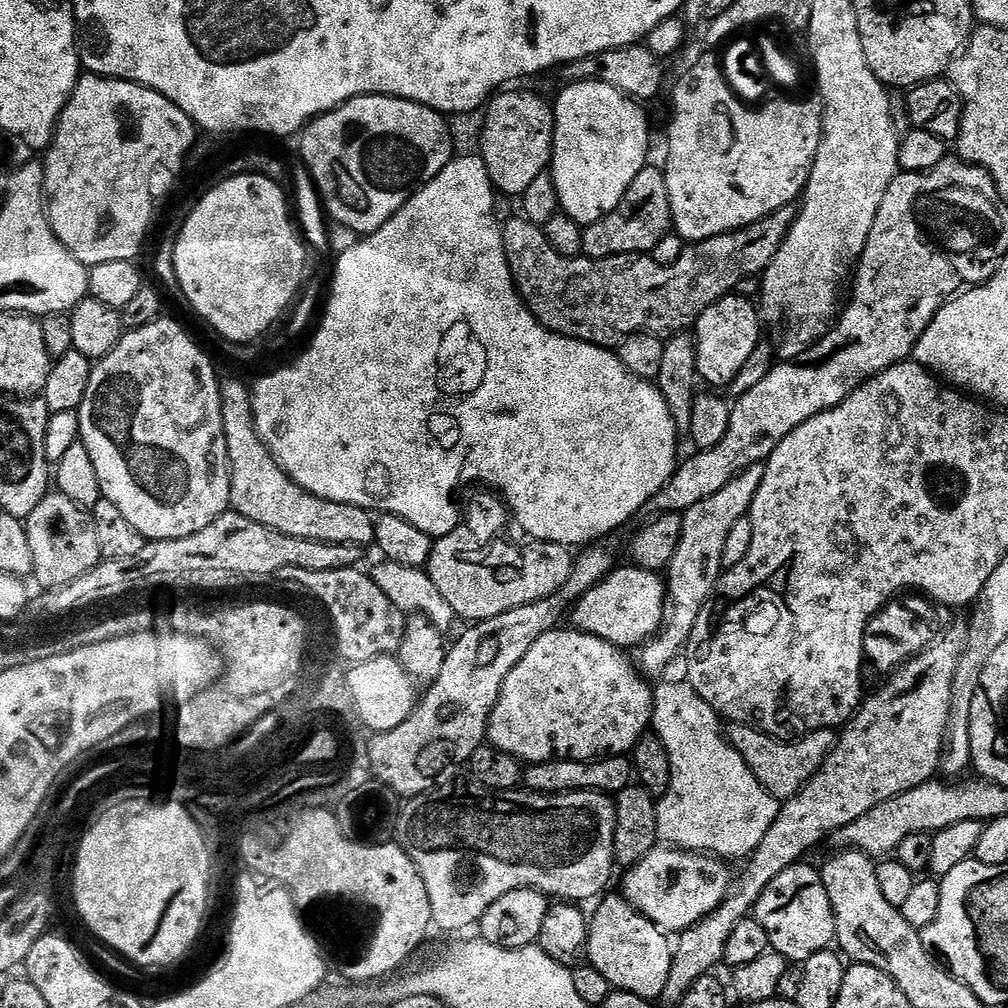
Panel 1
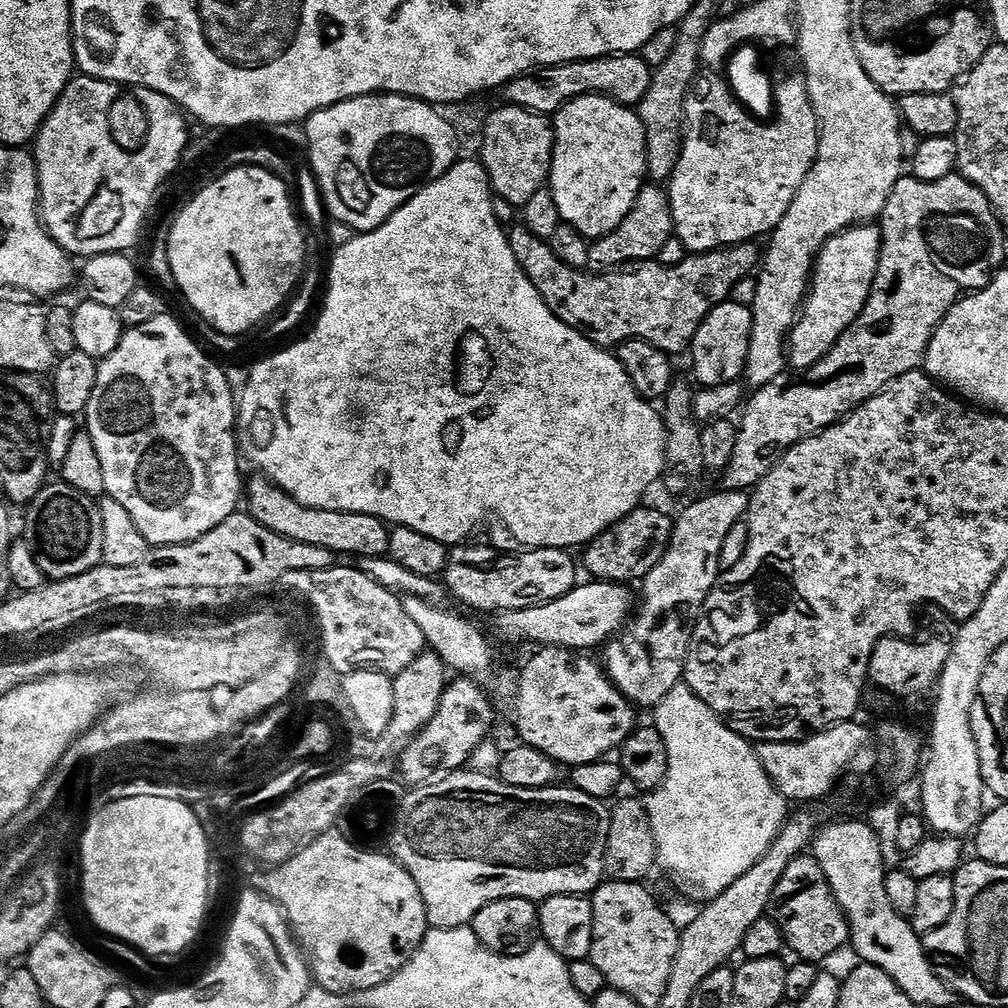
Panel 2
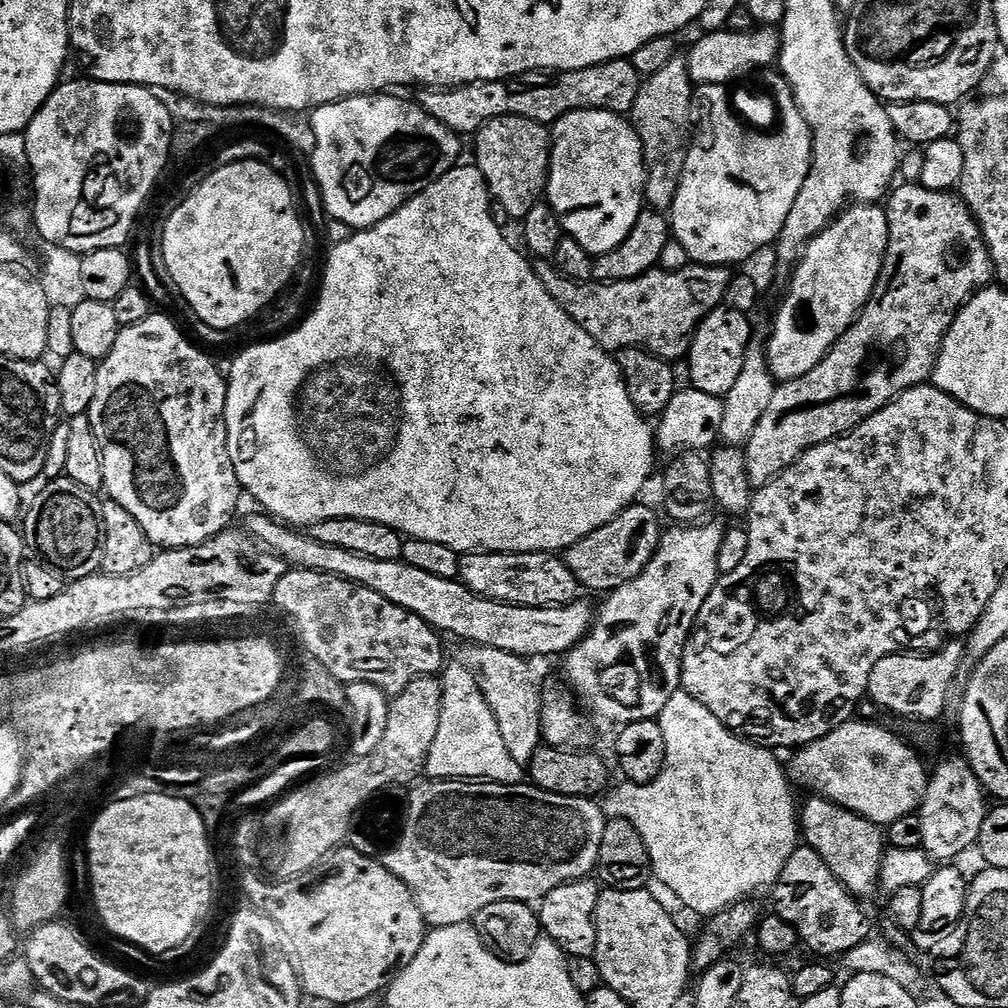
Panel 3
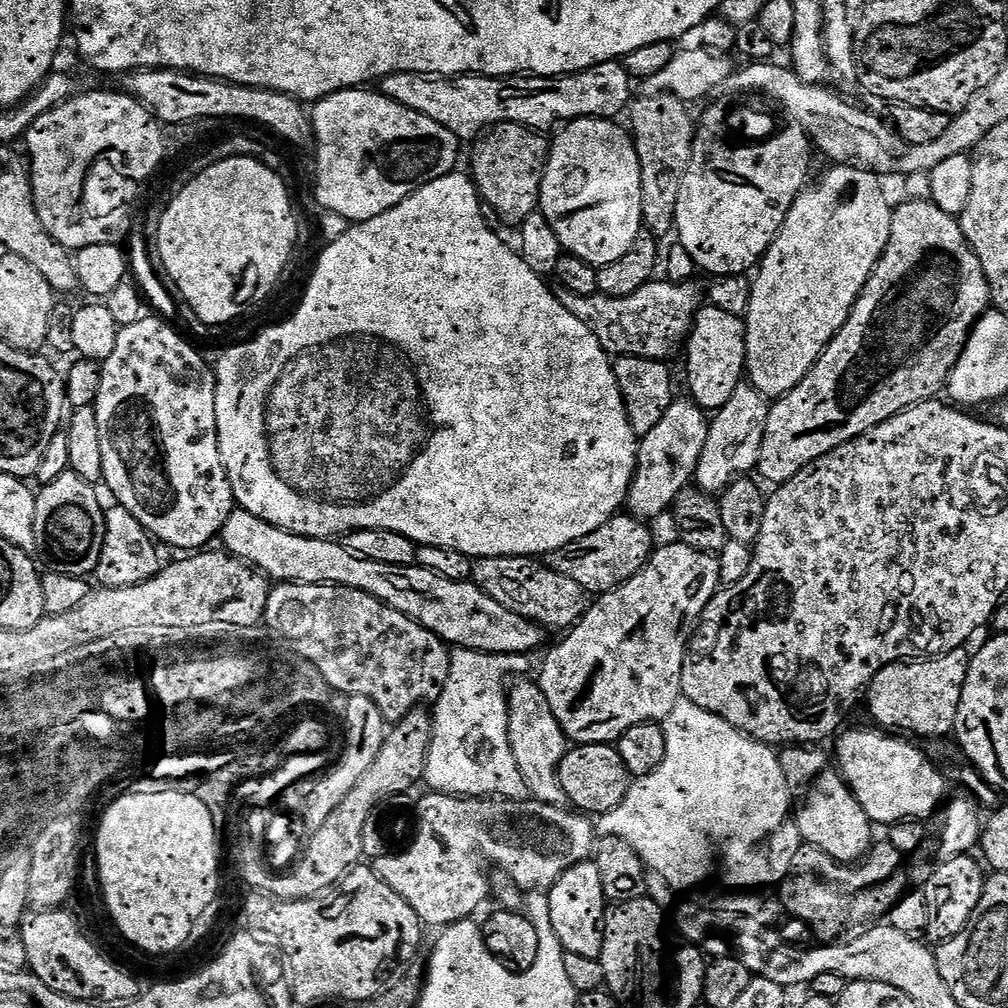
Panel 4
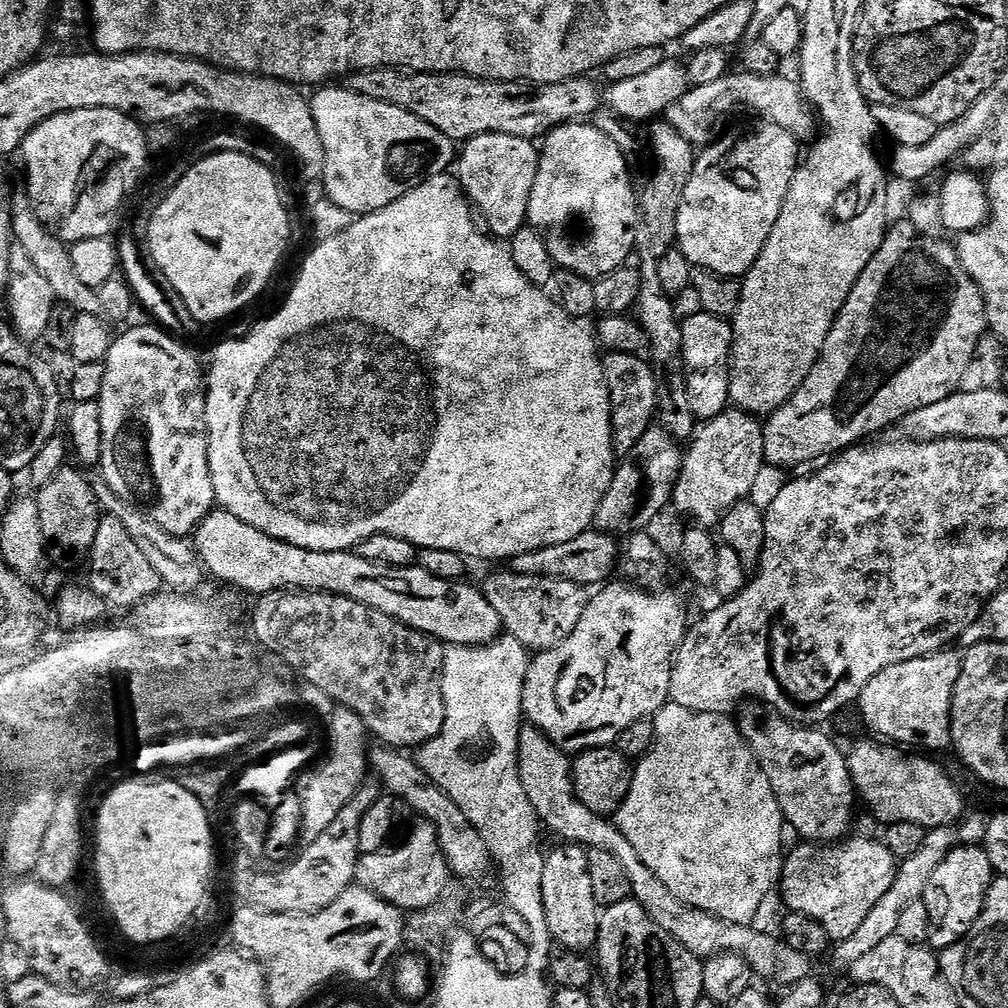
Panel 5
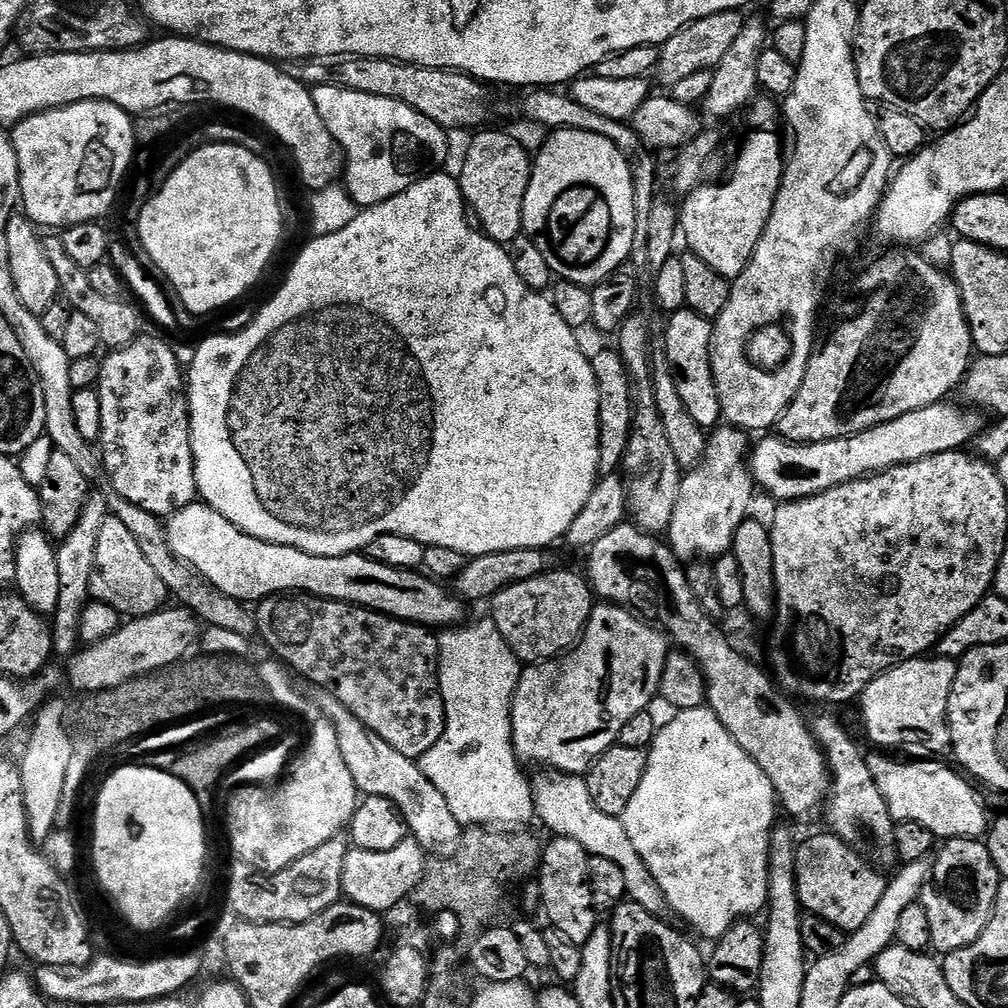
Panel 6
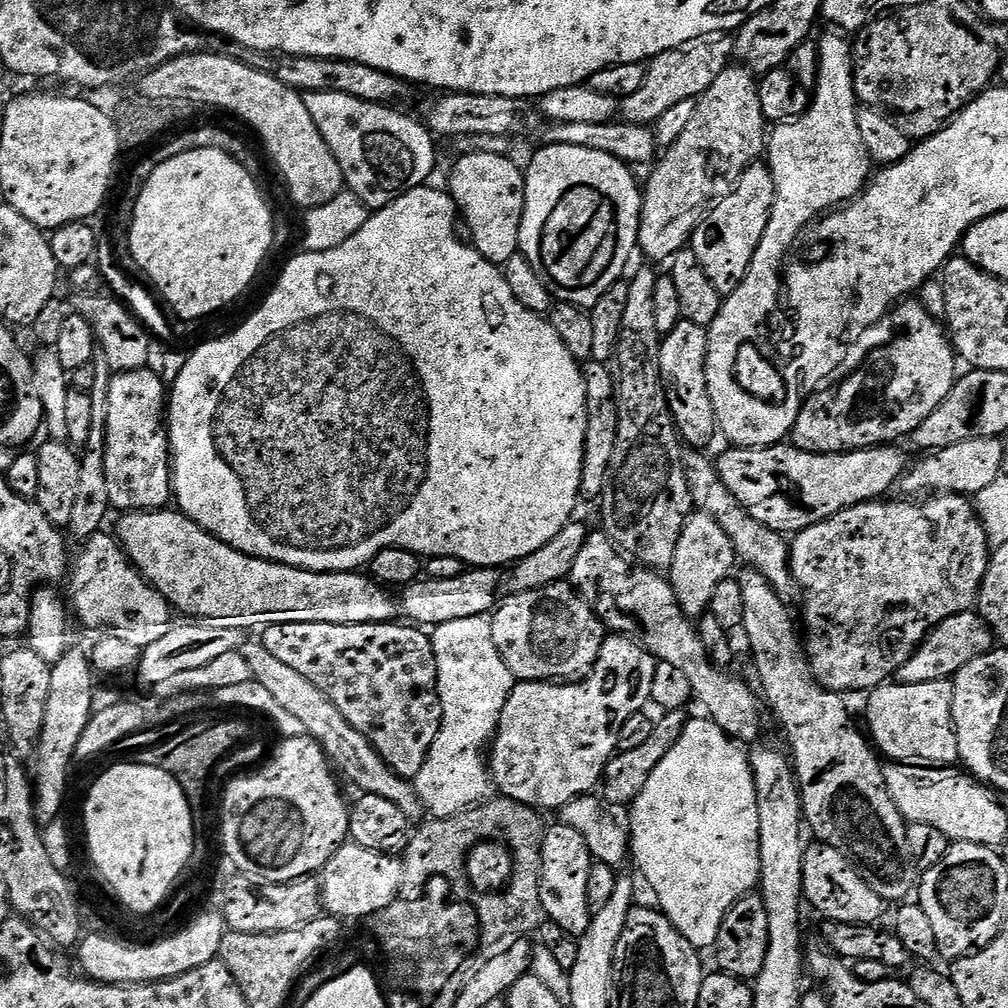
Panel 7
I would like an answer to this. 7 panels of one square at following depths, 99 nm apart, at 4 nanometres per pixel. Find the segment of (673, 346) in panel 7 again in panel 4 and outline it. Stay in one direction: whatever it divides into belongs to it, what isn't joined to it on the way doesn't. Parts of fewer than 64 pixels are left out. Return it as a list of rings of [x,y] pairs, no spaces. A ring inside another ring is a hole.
[[[711,306],[701,307],[692,322],[692,331],[686,337],[688,348],[688,388],[691,399],[705,410],[715,410],[730,402],[730,394],[739,388],[745,375],[747,362],[745,321],[734,314],[726,314],[726,310],[718,310]]]

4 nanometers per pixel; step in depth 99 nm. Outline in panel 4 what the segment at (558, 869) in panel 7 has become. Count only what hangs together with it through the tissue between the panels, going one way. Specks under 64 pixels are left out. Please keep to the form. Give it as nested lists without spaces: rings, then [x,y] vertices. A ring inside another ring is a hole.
[[[591,860],[572,864],[560,873],[547,889],[548,909],[546,915],[561,949],[570,954],[595,957],[600,950],[602,921],[606,911],[604,887],[598,878],[598,868]]]

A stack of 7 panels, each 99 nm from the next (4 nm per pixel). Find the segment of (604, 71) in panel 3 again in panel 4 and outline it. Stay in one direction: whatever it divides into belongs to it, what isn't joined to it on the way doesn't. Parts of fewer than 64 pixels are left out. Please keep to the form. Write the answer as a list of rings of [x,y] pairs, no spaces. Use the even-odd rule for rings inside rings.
[[[619,59],[607,60],[581,72],[570,72],[566,76],[534,76],[531,74],[431,76],[421,72],[395,72],[389,76],[383,76],[378,81],[378,91],[381,96],[396,100],[402,106],[406,106],[426,118],[434,118],[434,122],[438,122],[438,126],[446,126],[446,130],[450,130],[450,134],[454,134],[464,142],[487,133],[497,124],[521,124],[524,128],[545,130],[544,128],[552,127],[555,129],[557,126],[573,120],[615,121],[616,115],[624,107],[625,111],[633,103],[632,87],[634,87],[634,81]]]

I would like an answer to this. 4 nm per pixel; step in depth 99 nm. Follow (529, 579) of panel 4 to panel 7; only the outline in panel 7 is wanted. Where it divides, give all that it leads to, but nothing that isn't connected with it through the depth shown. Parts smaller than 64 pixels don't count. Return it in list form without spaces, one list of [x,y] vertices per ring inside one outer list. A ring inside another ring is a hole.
[[[567,579],[513,593],[497,606],[490,619],[494,646],[498,646],[498,654],[502,654],[517,681],[576,678],[595,664],[606,635],[606,624]]]

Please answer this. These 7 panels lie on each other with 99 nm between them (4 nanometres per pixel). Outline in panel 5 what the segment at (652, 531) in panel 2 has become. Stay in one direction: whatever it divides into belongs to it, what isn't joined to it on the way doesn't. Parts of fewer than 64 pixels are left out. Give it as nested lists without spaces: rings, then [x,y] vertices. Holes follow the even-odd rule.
[[[589,530],[578,534],[578,538],[570,538],[570,542],[558,542],[554,546],[535,548],[513,556],[510,561],[511,571],[527,576],[549,576],[559,580],[569,580],[581,586],[596,584],[600,586],[609,579],[608,576],[618,568],[618,557],[622,551],[616,544],[617,537],[605,531]]]

